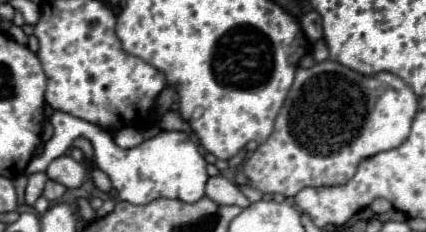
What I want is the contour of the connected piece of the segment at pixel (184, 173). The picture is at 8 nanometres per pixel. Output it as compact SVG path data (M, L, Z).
M53 112L51 124L55 128L53 138L45 144L45 150L41 156L35 156L31 164L27 166L25 174L33 172L45 172L51 160L63 156L71 142L75 138L87 138L93 144L93 160L95 164L109 176L111 186L117 190L119 200L129 202L129 204L149 204L157 198L175 198L181 202L197 202L205 196L205 186L209 180L207 174L207 162L201 156L197 142L185 134L185 132L167 132L161 130L157 136L141 142L135 148L123 150L113 142L113 136L81 118L75 118L65 112Z

